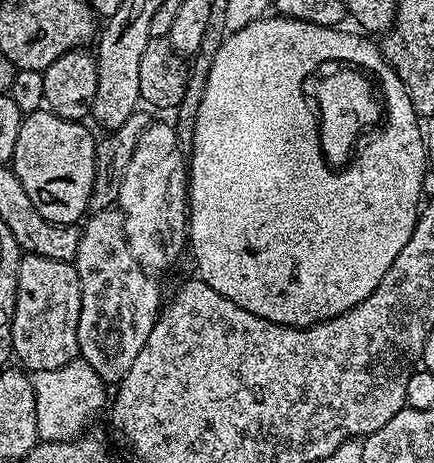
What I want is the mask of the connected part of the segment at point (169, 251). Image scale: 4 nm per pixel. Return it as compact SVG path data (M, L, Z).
M148 123L146 130L139 135L137 146L133 150L133 156L129 158L129 164L123 175L119 199L118 211L123 213L123 233L127 235L127 245L137 258L142 268L146 268L152 274L160 274L166 268L171 268L179 260L179 255L184 255L189 244L189 205L187 202L187 181L189 170L185 165L185 152L178 148L178 140L175 137L174 127L170 123Z

